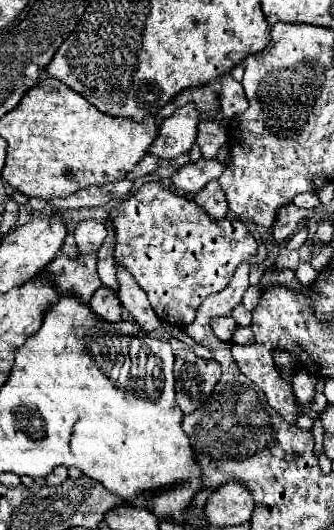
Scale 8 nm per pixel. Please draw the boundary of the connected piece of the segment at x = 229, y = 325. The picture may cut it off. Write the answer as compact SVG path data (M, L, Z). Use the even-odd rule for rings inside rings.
M221 316L221 318L211 320L211 328L219 340L229 342L233 338L233 332L237 330L237 322L231 316Z

